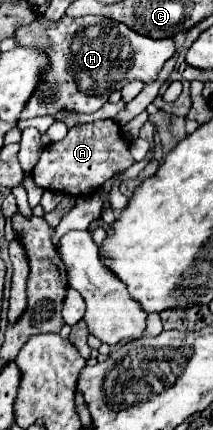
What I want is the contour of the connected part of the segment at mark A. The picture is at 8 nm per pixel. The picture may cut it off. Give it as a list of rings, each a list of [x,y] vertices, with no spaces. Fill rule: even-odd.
[[[108,118],[74,126],[62,142],[48,144],[42,150],[40,162],[32,170],[32,180],[42,190],[54,190],[68,196],[88,196],[110,180],[112,174],[126,170],[132,164],[134,158],[130,156],[130,142],[124,138],[120,126]]]

